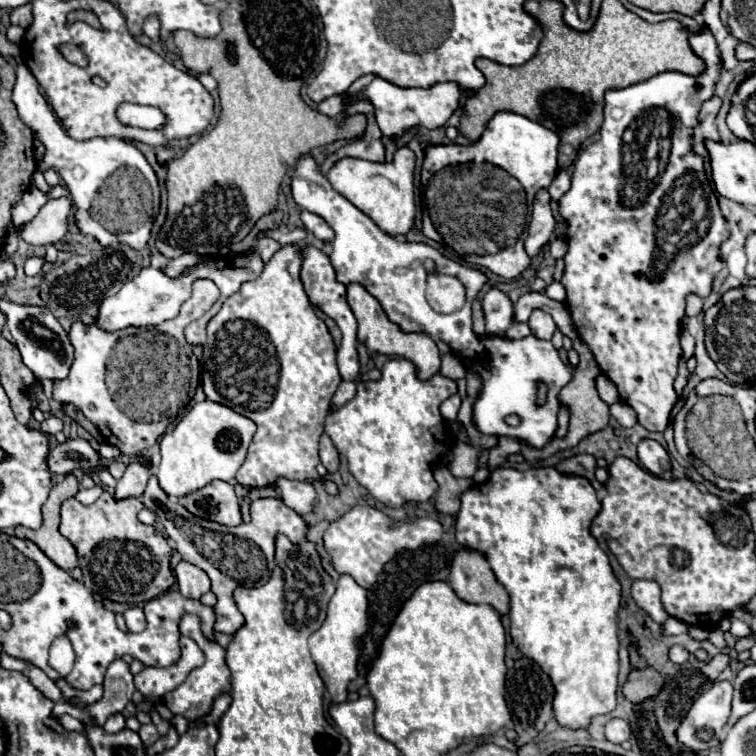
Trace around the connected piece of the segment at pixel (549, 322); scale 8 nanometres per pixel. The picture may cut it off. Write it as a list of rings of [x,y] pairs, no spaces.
[[[533,310],[533,314],[531,314],[531,318],[529,318],[529,328],[531,328],[531,334],[533,336],[537,336],[537,338],[541,338],[541,340],[551,340],[551,336],[553,336],[553,332],[555,332],[555,322],[553,322],[553,318],[545,312],[545,310]]]

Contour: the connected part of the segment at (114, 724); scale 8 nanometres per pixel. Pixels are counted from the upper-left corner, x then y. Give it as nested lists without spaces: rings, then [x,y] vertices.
[[[111,714],[107,718],[107,722],[103,724],[103,728],[105,728],[105,732],[119,732],[119,730],[123,730],[125,728],[125,716],[123,714]]]

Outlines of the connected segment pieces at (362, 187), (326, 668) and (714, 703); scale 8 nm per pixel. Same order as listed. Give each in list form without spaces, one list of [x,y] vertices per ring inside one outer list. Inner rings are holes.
[[[403,146],[397,148],[393,162],[343,158],[331,168],[327,178],[341,196],[345,196],[351,204],[355,204],[361,212],[365,212],[383,232],[391,236],[403,236],[411,230],[415,218],[413,170],[415,170],[415,154],[407,146]]]
[[[343,574],[337,580],[337,592],[333,594],[329,608],[327,608],[327,618],[323,626],[311,634],[309,638],[309,648],[311,656],[321,672],[321,678],[327,686],[327,692],[331,696],[333,704],[343,704],[347,702],[347,684],[357,676],[357,656],[359,656],[359,638],[367,632],[367,590],[359,586],[353,576]]]
[[[717,680],[707,692],[703,692],[677,728],[679,742],[693,750],[719,746],[723,726],[731,716],[731,696],[733,684],[727,680]]]

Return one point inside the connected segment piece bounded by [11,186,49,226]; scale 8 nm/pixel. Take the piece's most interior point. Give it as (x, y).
(33, 199)

